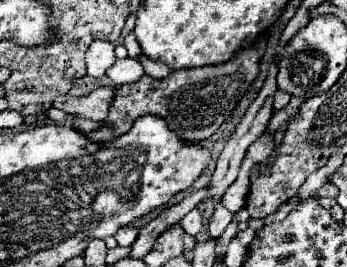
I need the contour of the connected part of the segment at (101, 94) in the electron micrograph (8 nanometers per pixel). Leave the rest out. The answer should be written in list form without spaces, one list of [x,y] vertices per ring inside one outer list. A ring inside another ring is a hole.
[[[98,87],[86,97],[72,97],[72,95],[58,95],[54,99],[54,107],[70,115],[84,115],[88,119],[104,119],[108,115],[108,107],[112,103],[112,89]]]

